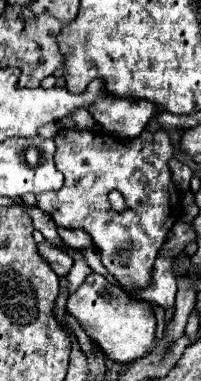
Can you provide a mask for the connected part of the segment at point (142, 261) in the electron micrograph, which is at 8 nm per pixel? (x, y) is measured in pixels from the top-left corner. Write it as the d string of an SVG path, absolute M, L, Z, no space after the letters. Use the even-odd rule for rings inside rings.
M62 129L54 137L56 143L56 155L54 163L58 171L64 173L64 187L54 193L42 193L38 195L38 207L48 213L56 225L68 227L68 229L84 229L92 241L94 247L100 253L102 265L118 279L122 287L128 291L142 289L150 285L150 273L156 259L156 253L160 245L166 239L168 229L172 223L180 217L180 191L172 181L168 161L172 157L172 145L166 131L142 131L134 139L116 139L112 135L104 133L92 133L92 131L74 131L74 129ZM112 189L118 189L126 197L128 209L124 213L116 213L108 203L108 193Z

